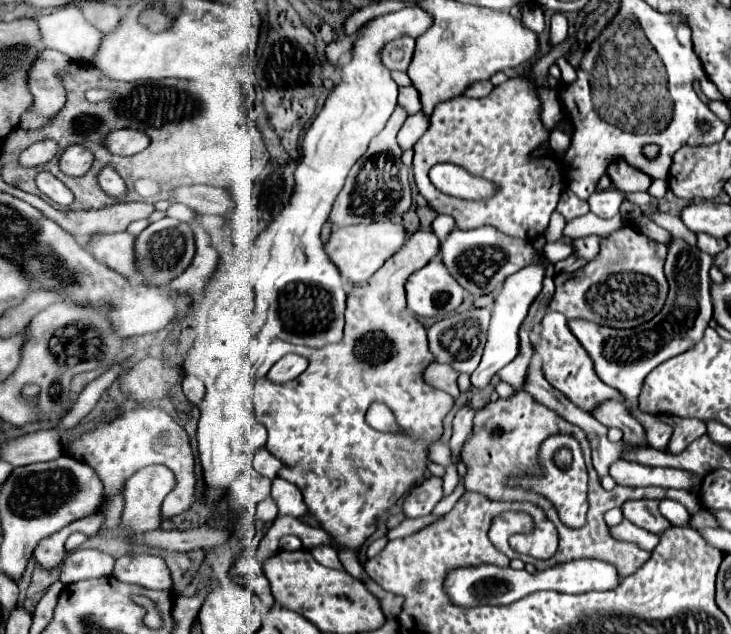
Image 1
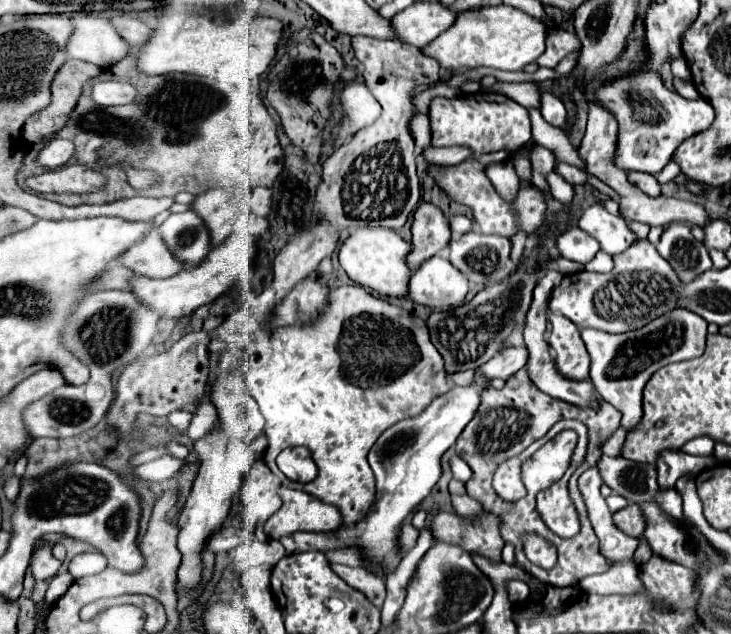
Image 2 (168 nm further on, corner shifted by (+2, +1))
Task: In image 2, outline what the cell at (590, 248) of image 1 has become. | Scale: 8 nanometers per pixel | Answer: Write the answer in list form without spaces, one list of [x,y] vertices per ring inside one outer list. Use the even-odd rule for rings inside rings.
[[[600,204],[590,206],[580,216],[578,226],[590,236],[594,236],[600,242],[602,250],[608,254],[624,252],[630,244],[634,244],[634,240],[638,240],[622,218],[606,212],[606,208]]]

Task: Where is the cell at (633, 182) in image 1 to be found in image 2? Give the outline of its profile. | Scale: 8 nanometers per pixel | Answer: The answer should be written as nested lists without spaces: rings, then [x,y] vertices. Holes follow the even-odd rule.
[[[628,172],[628,180],[638,186],[644,194],[648,196],[660,196],[660,184],[652,174],[644,174],[644,172]]]

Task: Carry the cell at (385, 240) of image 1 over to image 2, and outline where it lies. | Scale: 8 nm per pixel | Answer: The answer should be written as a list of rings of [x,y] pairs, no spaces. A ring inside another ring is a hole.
[[[358,228],[340,248],[340,264],[346,270],[346,274],[358,282],[364,288],[372,288],[384,296],[390,298],[408,298],[408,280],[412,276],[412,270],[406,264],[406,256],[410,254],[412,246],[408,242],[404,242],[394,230],[390,228]]]

